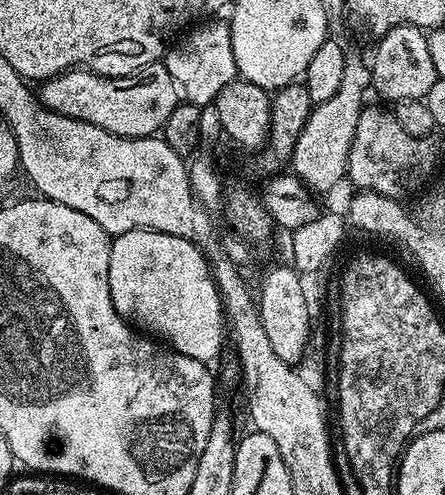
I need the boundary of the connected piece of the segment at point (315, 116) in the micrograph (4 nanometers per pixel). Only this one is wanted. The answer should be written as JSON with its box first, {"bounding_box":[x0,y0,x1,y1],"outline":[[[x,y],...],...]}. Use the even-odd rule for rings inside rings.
{"bounding_box":[290,50,372,193],"outline":[[[352,50],[345,51],[346,70],[342,74],[342,82],[338,85],[338,94],[325,104],[313,107],[306,118],[306,126],[298,136],[298,142],[290,157],[291,171],[295,173],[313,193],[328,192],[341,179],[348,175],[348,159],[350,146],[354,142],[354,130],[358,130],[360,112],[366,107],[364,91],[372,88],[371,67]]]}

